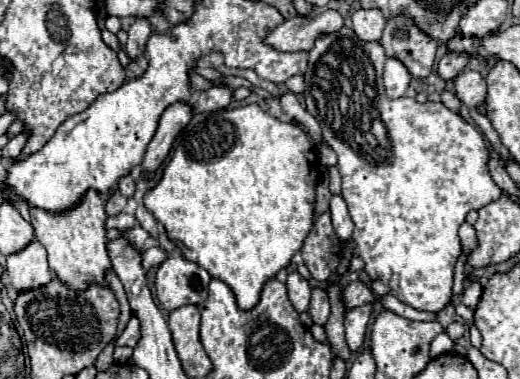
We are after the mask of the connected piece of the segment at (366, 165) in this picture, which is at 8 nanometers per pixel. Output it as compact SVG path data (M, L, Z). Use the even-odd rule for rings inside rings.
M350 28L318 36L308 54L310 60L304 74L306 110L318 120L324 140L338 154L342 198L346 200L354 222L354 254L366 262L366 272L372 280L390 286L390 292L408 306L430 312L444 310L452 300L454 266L462 250L458 238L460 224L470 210L480 210L502 196L502 190L488 170L490 152L484 136L442 102L418 104L414 98L388 98L382 84L386 62L384 48L378 42L366 44L364 40L358 40ZM370 114L376 114L384 122L390 150L372 150L370 122L374 118Z

